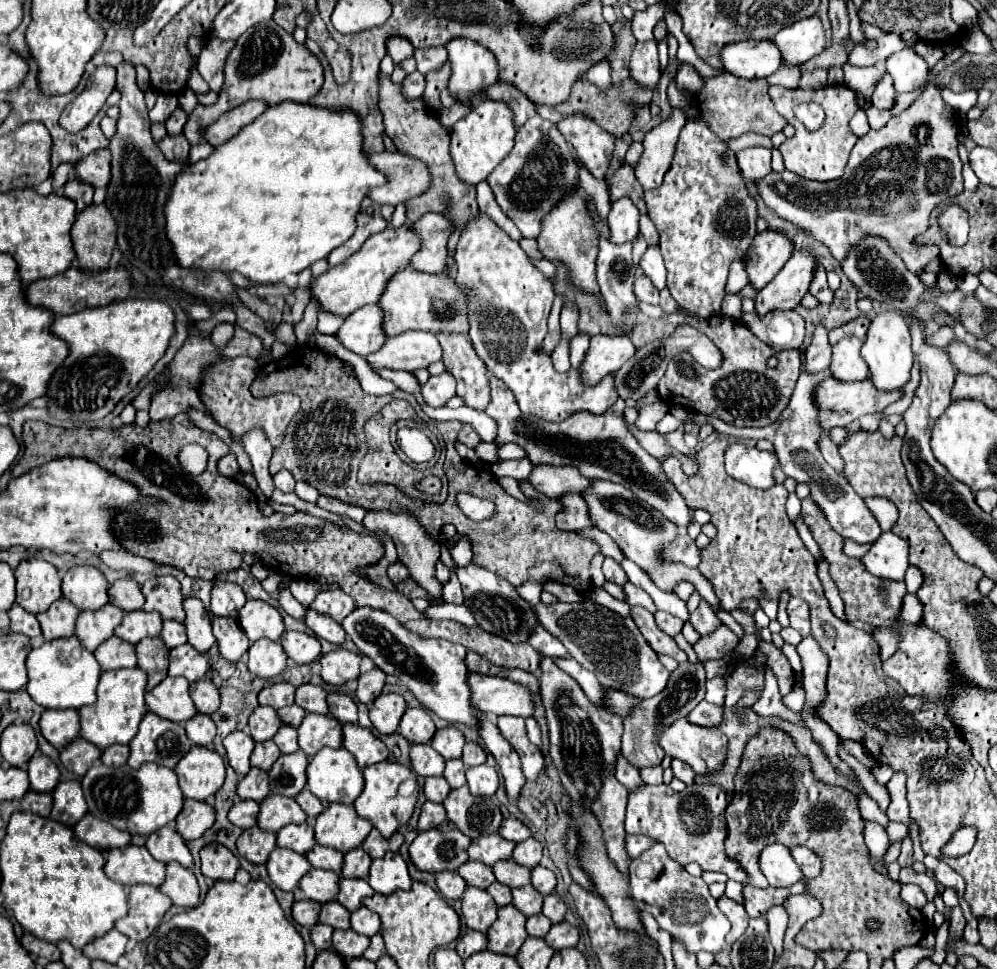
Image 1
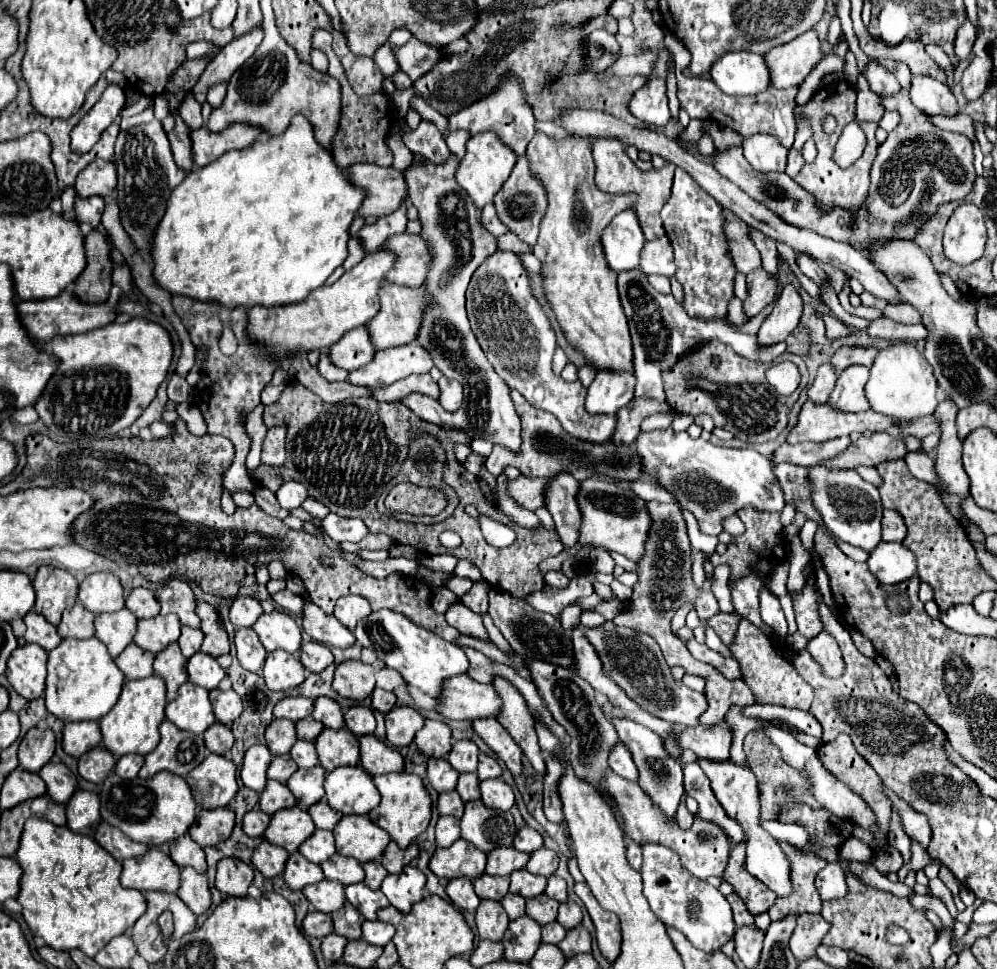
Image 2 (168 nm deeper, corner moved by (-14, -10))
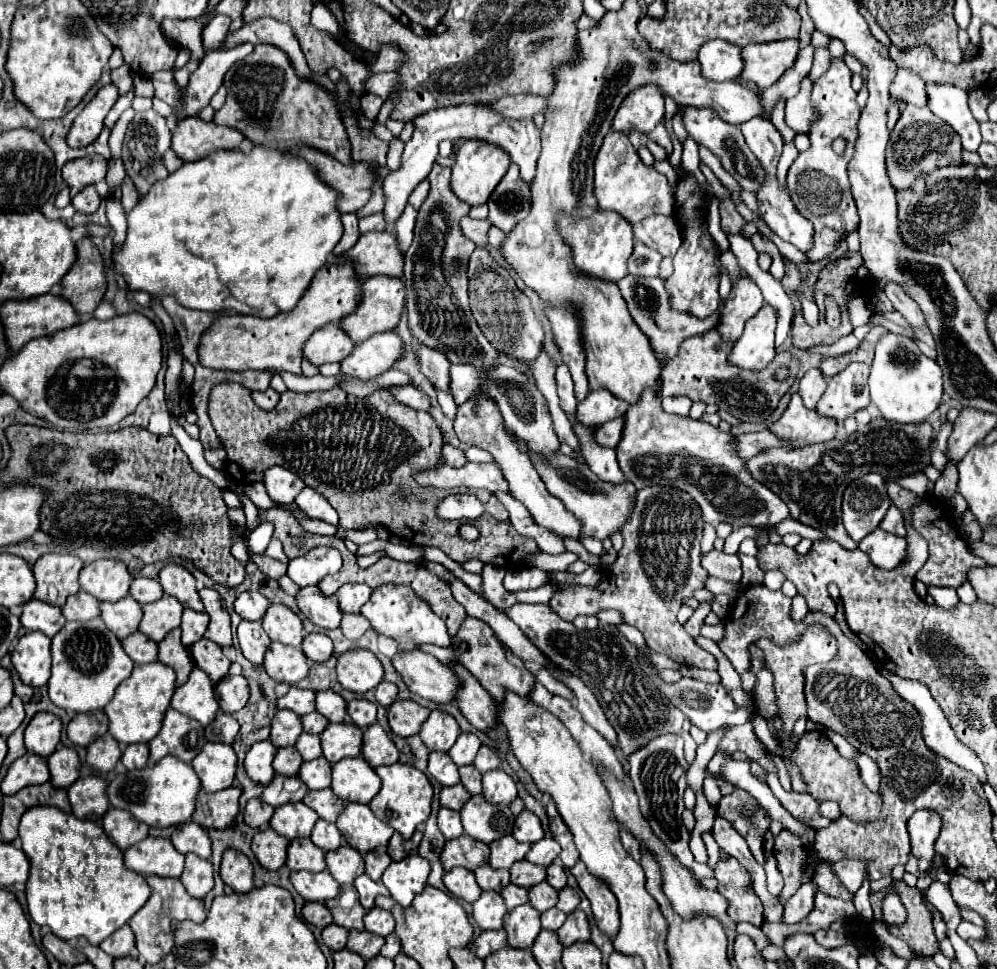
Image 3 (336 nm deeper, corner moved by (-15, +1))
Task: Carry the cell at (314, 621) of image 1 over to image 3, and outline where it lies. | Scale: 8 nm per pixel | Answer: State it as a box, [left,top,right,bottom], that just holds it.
[297,586,341,628]

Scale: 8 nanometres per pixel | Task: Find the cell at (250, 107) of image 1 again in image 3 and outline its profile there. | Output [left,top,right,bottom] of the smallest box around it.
[171,118,243,162]

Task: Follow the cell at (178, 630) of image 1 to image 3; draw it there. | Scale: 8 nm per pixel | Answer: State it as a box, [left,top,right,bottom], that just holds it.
[181,608,209,648]

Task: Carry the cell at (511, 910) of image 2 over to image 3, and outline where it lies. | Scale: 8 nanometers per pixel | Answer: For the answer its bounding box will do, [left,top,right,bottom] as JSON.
[501,884,529,910]

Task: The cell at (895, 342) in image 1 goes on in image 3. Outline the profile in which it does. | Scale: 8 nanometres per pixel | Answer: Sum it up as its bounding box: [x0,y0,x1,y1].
[869,332,943,424]

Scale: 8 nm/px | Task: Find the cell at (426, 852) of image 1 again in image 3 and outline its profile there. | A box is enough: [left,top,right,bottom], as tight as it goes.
[441,834,489,870]

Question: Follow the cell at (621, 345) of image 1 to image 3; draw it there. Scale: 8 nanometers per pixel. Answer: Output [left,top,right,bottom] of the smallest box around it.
[575,390,627,428]

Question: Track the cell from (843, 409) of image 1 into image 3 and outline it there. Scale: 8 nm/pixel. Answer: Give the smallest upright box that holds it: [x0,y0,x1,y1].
[769,394,839,448]

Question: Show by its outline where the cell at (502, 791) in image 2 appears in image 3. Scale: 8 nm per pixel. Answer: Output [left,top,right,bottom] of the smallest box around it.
[483,770,517,804]

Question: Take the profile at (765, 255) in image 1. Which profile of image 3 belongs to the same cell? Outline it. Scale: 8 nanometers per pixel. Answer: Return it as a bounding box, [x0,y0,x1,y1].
[717,278,763,342]

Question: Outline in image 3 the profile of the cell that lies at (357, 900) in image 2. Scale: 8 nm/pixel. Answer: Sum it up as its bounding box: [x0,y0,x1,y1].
[355,874,389,910]

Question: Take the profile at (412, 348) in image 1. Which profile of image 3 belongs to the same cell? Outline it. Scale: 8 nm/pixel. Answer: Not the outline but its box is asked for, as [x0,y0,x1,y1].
[343,332,403,380]

